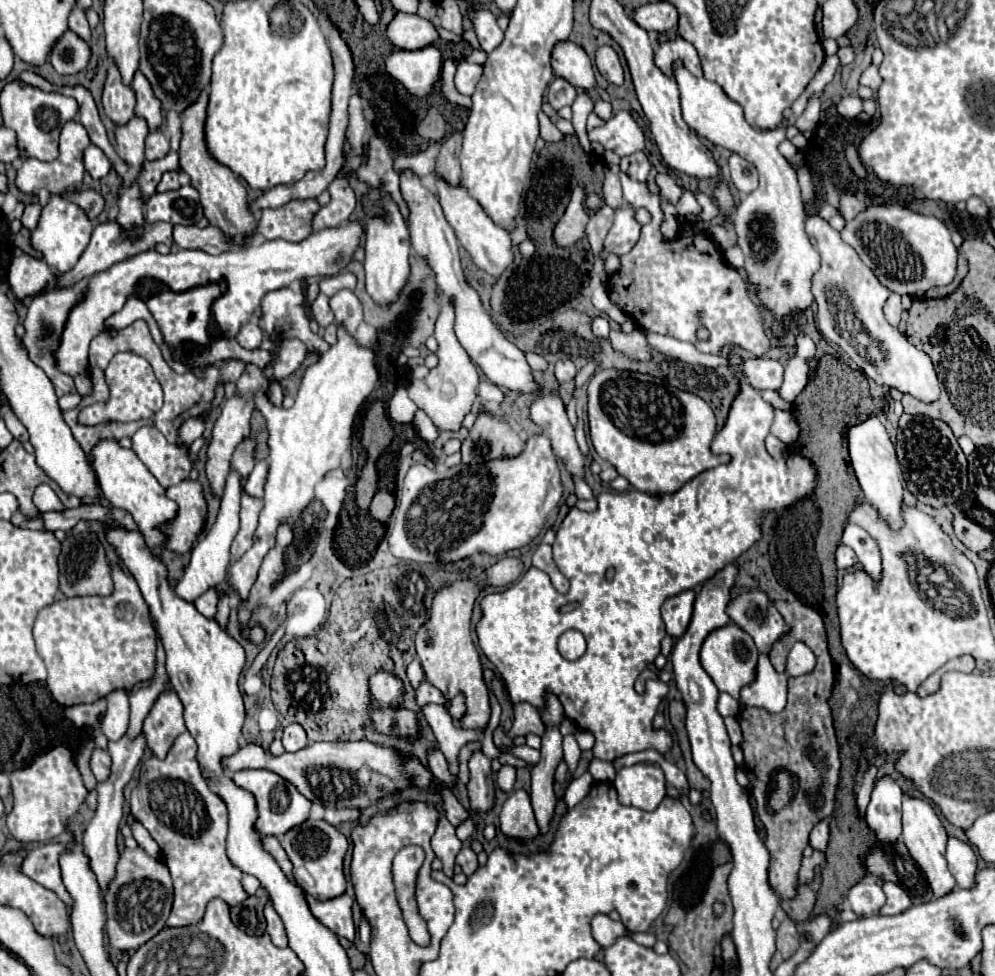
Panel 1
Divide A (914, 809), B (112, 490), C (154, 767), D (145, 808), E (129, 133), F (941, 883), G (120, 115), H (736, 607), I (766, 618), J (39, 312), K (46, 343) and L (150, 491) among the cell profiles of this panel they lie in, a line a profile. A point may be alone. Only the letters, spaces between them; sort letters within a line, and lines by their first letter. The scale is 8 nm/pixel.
A F
B L
C D
E
G
H I
J K

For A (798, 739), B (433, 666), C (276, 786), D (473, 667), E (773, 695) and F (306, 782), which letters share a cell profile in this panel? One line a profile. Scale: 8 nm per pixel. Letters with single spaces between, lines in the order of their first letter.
A
B D
C
E
F

